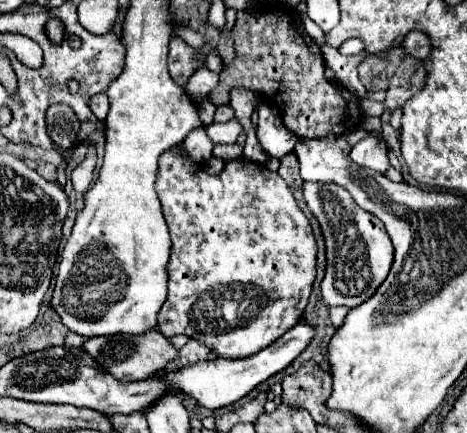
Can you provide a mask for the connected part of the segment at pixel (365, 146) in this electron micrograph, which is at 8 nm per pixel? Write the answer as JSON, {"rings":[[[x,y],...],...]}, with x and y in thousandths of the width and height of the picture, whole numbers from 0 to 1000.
{"rings":[[[786,307],[786,316],[752,344],[747,363],[760,381],[769,381],[777,390],[799,390],[799,395],[824,400],[833,386],[829,330],[816,316],[816,307]]]}

